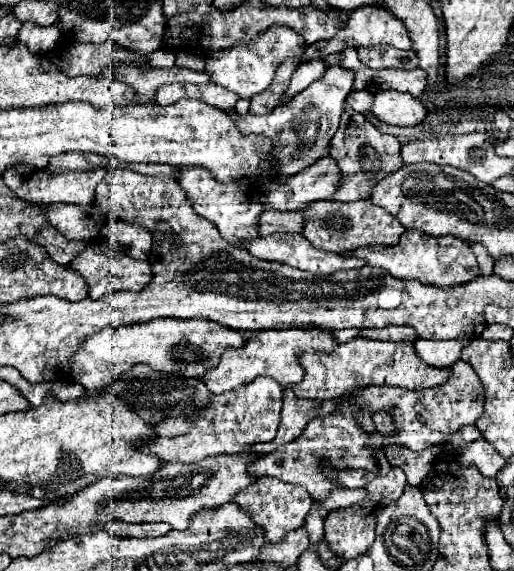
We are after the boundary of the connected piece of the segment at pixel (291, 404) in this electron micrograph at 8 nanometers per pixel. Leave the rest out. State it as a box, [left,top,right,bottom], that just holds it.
[254,386,338,456]

